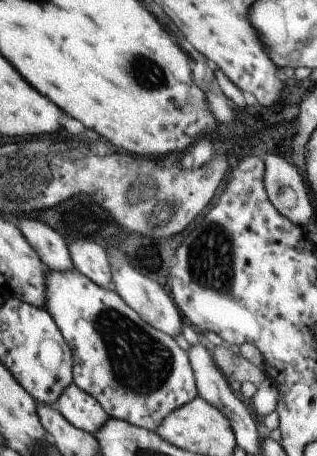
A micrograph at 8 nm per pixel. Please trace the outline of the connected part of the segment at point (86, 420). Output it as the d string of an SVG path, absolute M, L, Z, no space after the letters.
M74 382L57 400L56 407L73 425L93 435L100 432L110 418L97 397L82 390Z

